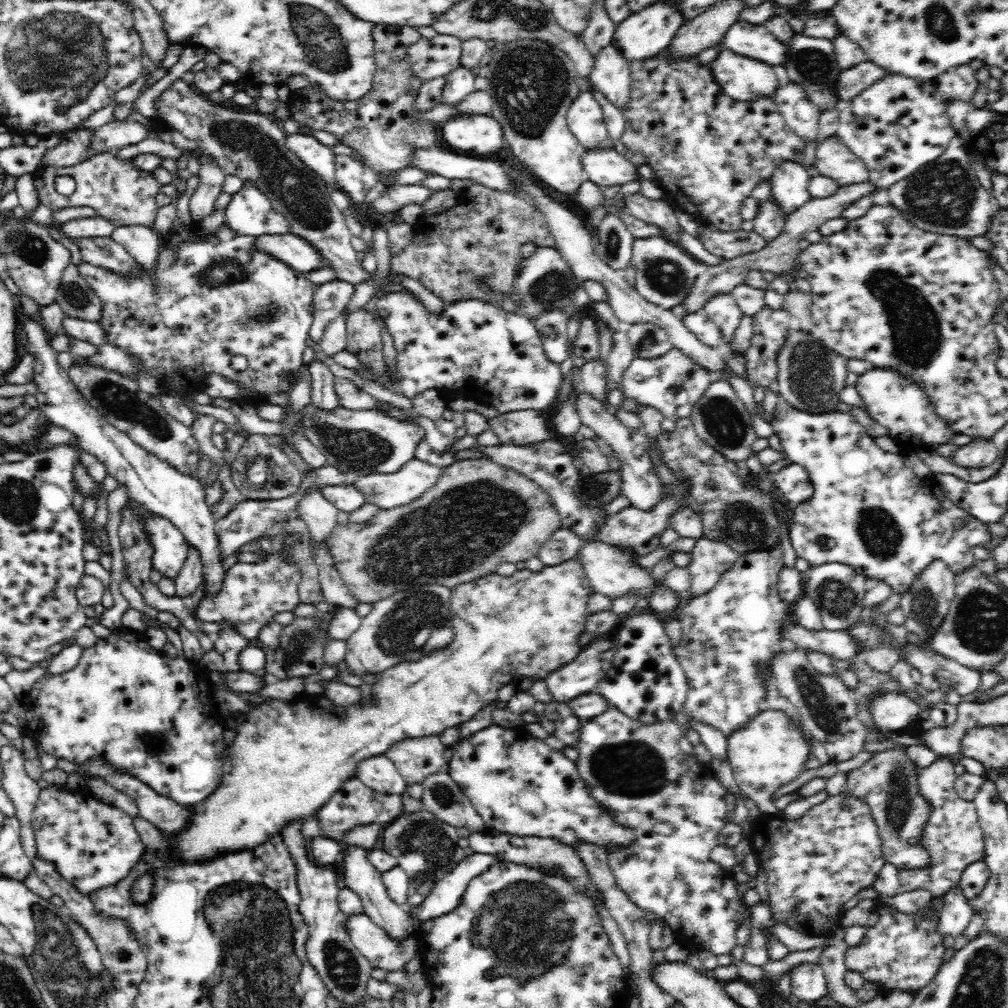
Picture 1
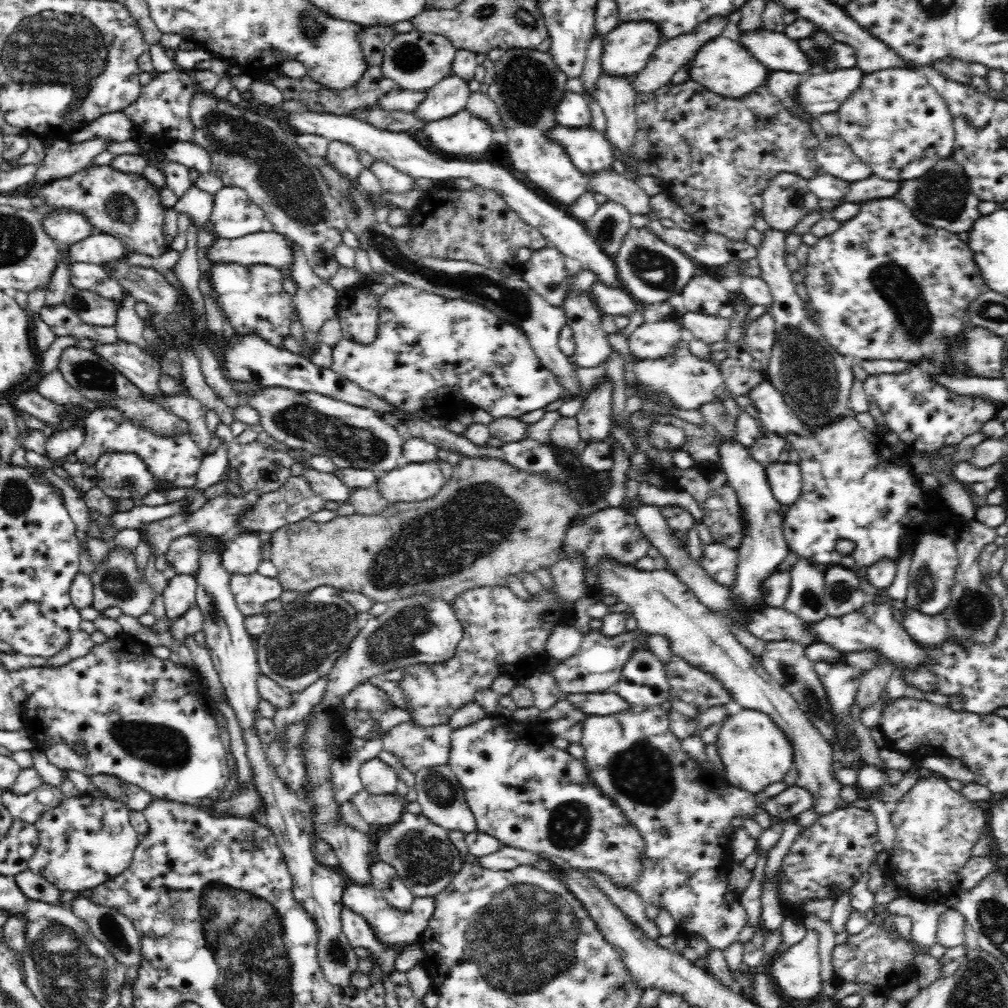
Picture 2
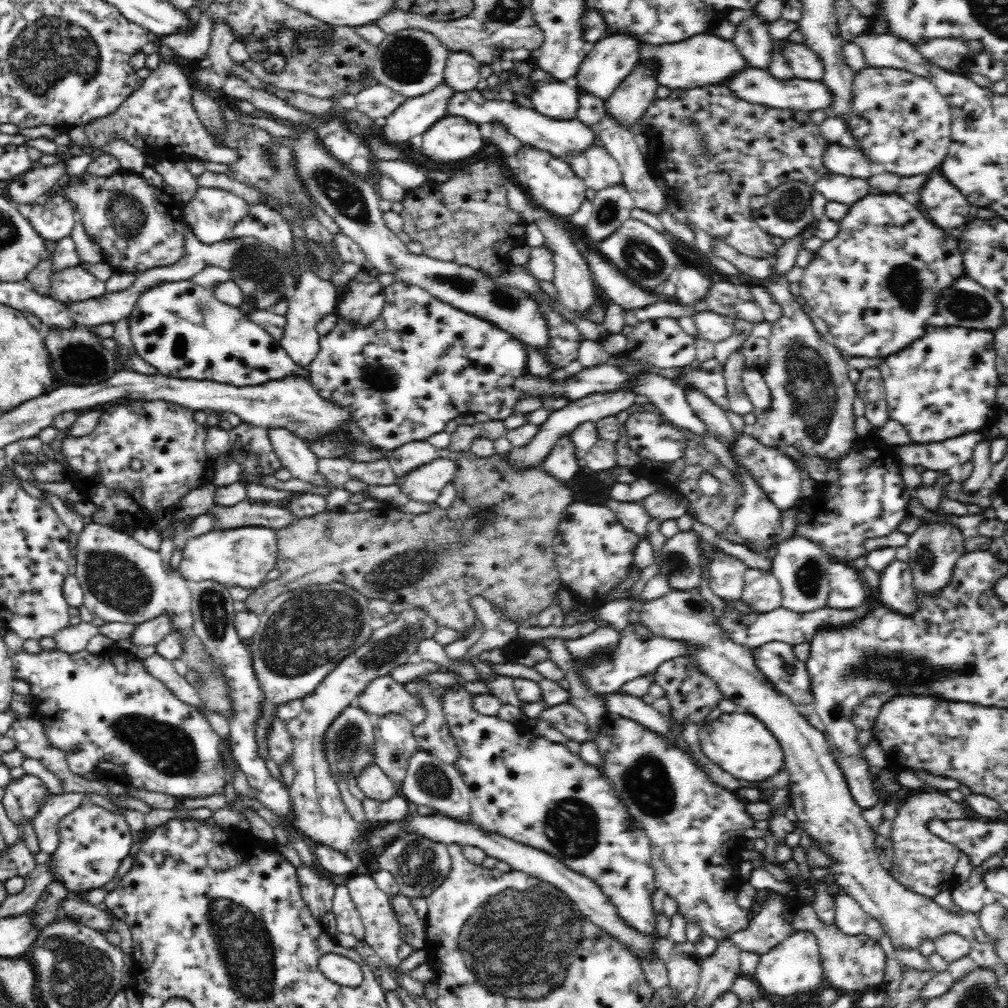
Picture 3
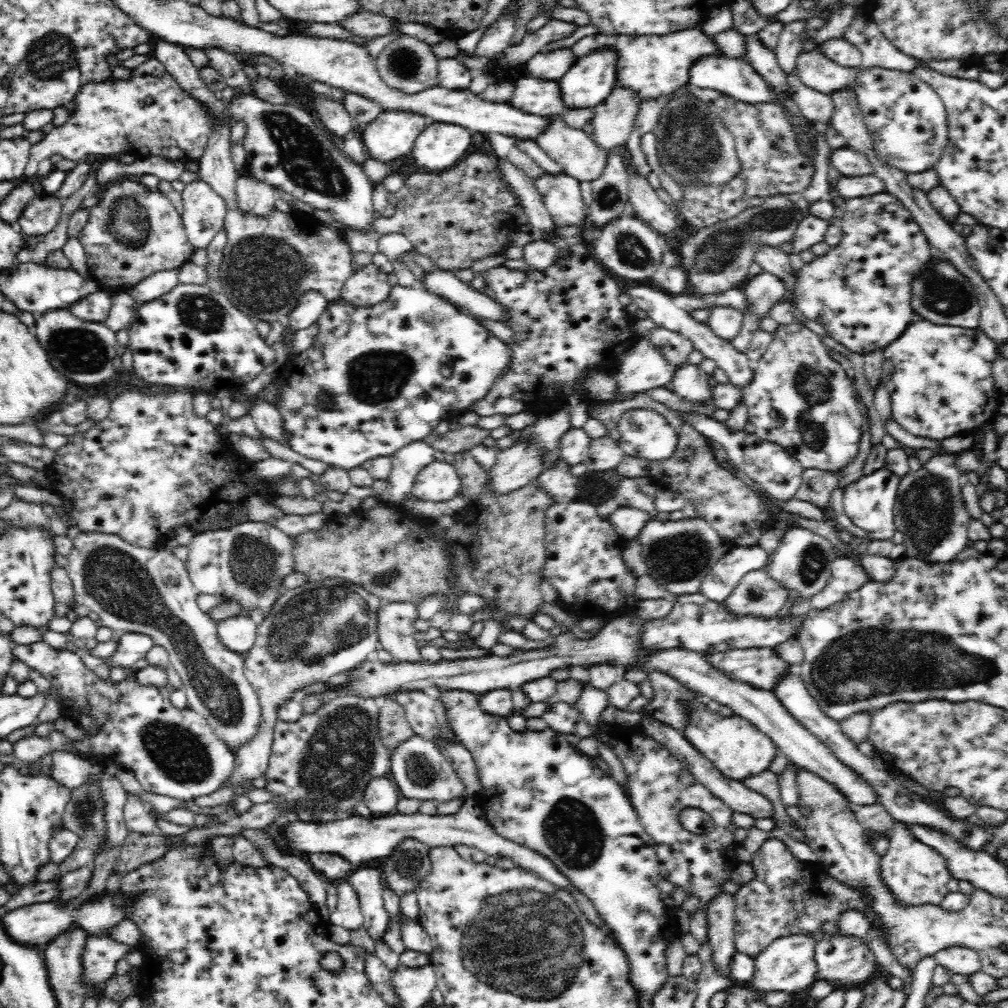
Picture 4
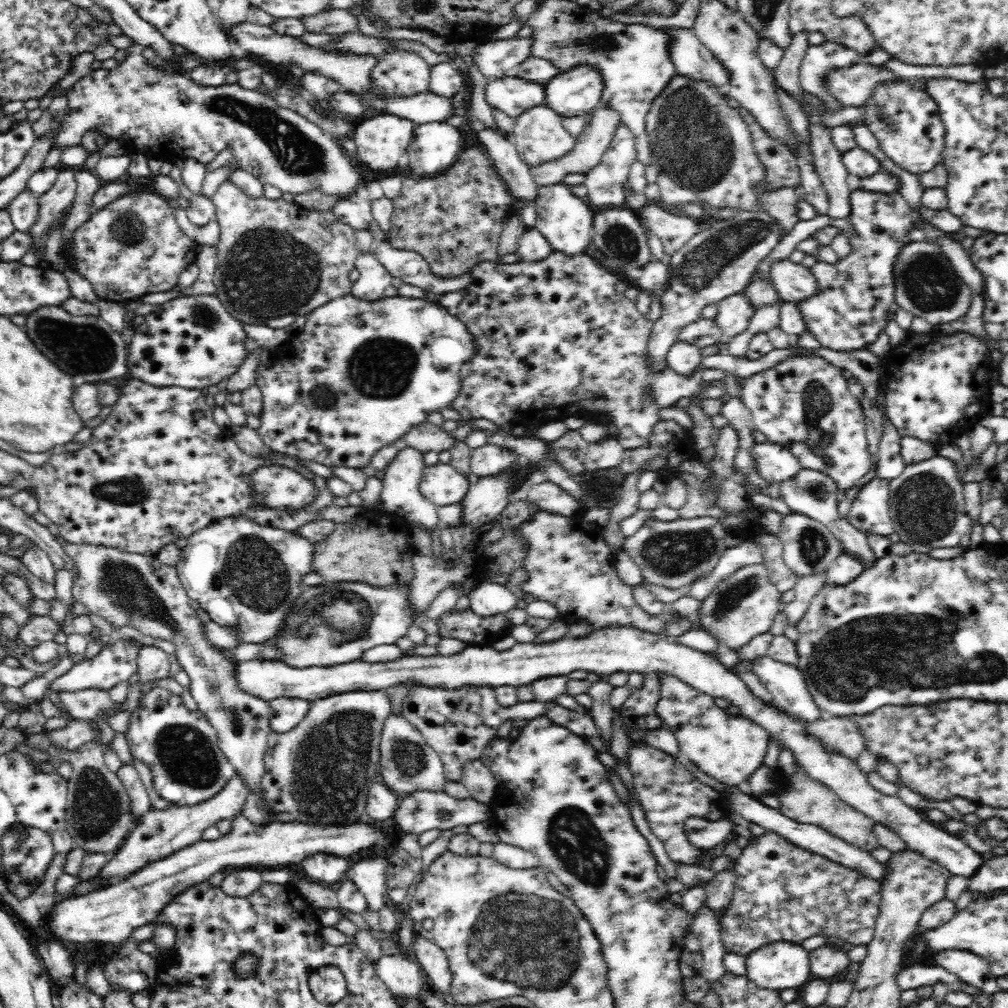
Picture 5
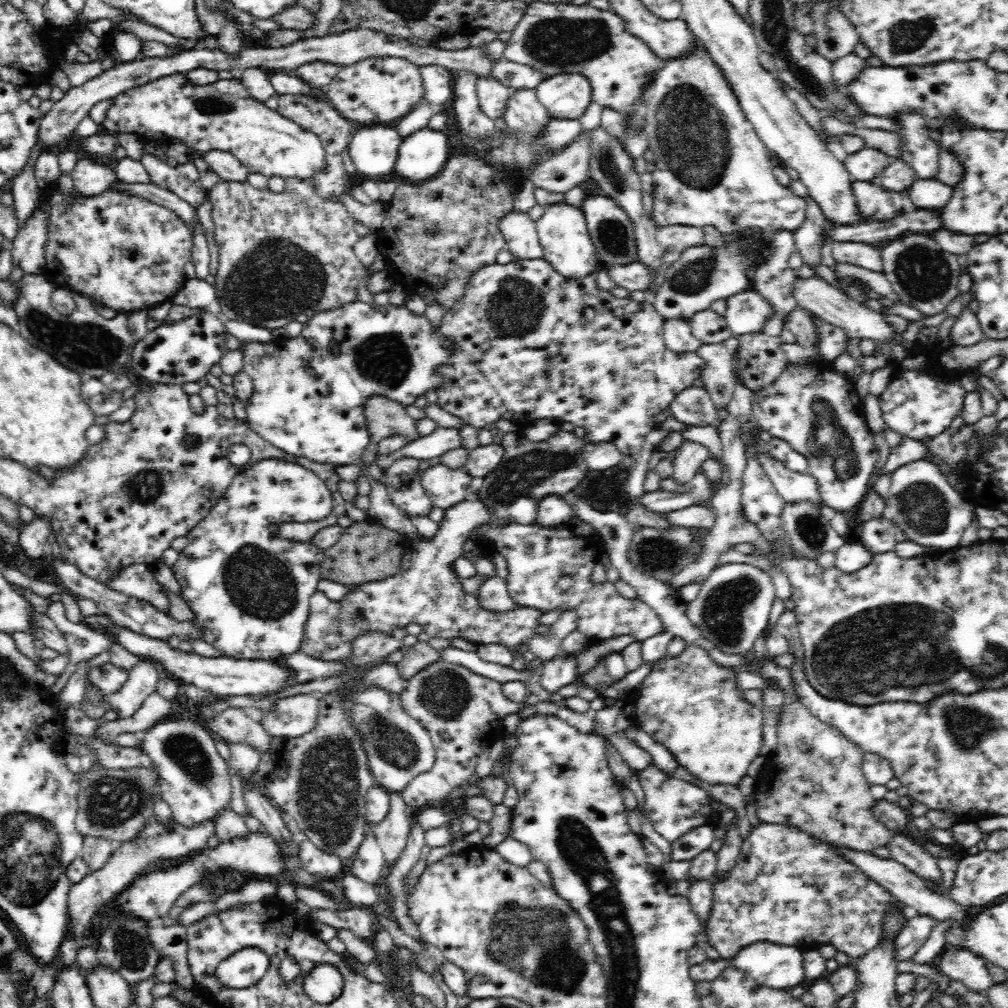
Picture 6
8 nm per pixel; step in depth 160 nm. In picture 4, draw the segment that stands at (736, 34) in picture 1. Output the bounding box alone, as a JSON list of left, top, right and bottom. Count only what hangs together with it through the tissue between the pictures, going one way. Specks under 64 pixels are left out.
[797,50,861,95]

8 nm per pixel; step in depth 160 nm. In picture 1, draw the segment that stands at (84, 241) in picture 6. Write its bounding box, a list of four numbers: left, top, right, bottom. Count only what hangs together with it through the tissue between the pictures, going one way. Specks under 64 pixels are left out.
[33,153,161,229]

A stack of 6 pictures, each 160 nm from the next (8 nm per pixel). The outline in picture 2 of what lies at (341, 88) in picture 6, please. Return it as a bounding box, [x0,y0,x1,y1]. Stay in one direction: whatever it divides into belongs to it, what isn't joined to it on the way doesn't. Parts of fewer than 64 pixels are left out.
[381,30,456,93]

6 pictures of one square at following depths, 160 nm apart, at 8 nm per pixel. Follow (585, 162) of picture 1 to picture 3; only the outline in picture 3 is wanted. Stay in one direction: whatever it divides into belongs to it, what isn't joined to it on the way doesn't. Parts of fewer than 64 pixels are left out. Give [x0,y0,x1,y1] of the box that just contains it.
[446,89,594,158]

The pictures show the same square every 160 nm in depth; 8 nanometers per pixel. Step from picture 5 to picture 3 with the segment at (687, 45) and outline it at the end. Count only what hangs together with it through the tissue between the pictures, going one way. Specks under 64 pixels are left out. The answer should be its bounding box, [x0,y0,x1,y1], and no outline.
[724,66,832,112]

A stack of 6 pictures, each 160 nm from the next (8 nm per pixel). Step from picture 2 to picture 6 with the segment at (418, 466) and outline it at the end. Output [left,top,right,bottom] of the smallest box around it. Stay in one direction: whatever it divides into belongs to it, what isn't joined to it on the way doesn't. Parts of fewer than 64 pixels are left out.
[420,463,473,510]

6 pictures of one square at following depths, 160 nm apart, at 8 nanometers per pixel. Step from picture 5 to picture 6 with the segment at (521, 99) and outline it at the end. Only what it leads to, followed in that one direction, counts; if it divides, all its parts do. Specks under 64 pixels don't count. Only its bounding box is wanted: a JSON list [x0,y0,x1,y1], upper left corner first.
[477,77,512,119]

